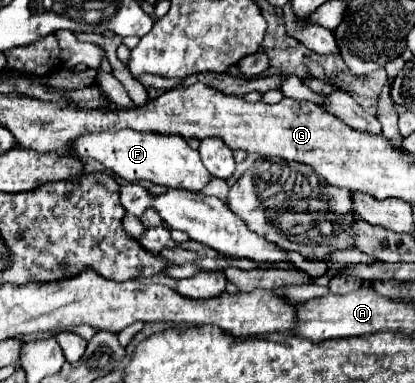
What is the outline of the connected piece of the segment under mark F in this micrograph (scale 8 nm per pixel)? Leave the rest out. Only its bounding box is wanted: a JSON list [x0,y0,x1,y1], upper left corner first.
[72,128,210,192]

